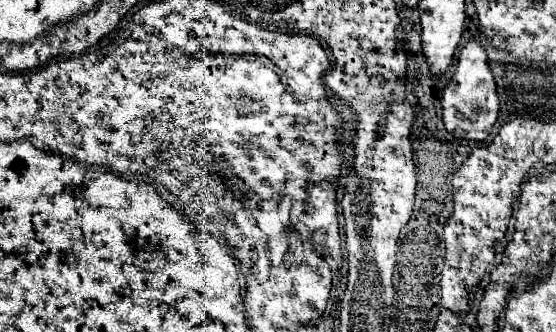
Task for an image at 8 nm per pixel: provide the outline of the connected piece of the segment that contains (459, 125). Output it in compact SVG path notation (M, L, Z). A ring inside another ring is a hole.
M470 39L466 43L466 47L460 51L458 63L456 63L456 73L444 87L442 107L444 107L444 113L442 113L444 125L446 125L448 133L454 135L456 139L484 141L490 135L492 125L498 119L500 103L498 103L496 81L494 81L490 63L488 63L486 49L476 39Z

